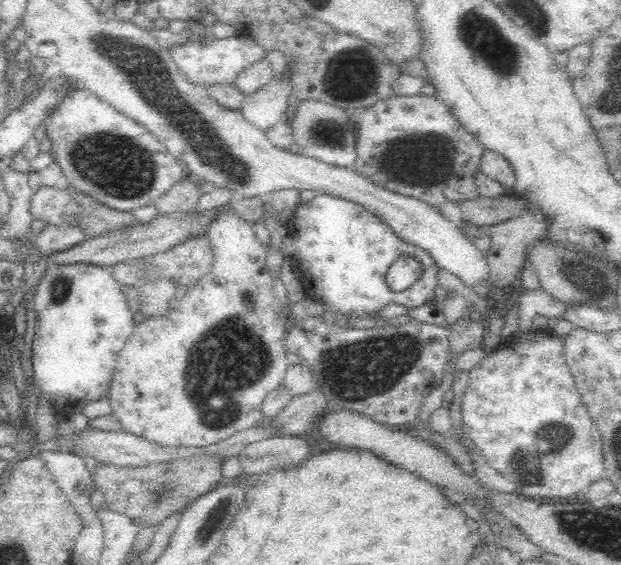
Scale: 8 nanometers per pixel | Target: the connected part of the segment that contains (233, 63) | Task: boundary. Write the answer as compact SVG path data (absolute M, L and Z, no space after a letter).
M235 35L226 39L214 38L198 44L196 40L192 43L176 48L171 51L171 56L177 62L181 72L186 75L190 83L232 83L236 75L245 67L257 64L259 61L266 60L268 52L259 45L254 44L248 37Z

